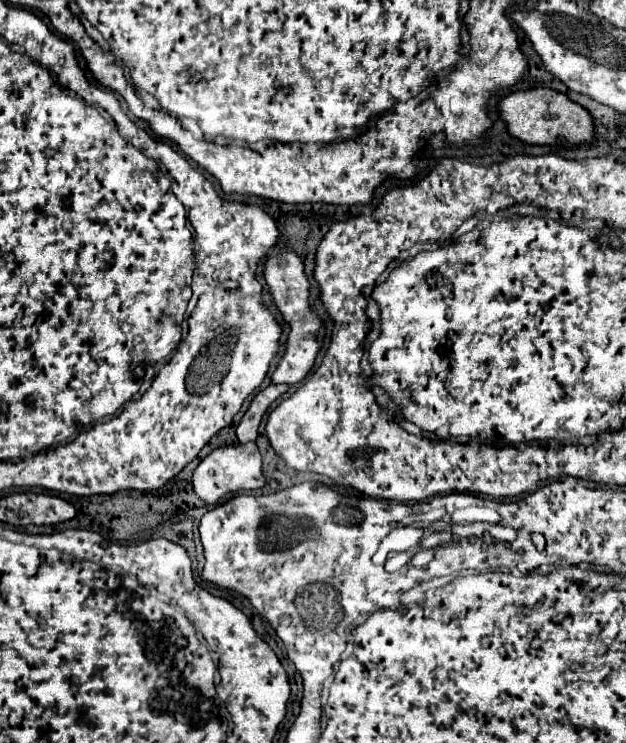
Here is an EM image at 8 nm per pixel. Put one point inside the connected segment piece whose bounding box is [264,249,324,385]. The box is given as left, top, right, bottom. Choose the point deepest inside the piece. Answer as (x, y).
(284, 272)

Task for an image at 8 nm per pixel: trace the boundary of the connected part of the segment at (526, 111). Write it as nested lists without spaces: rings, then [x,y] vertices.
[[[534,87],[528,91],[522,89],[522,91],[508,93],[498,101],[498,113],[506,123],[508,131],[526,143],[534,143],[534,145],[560,143],[560,145],[572,147],[572,145],[578,145],[580,141],[592,141],[590,113],[578,103],[570,101],[564,93],[558,93],[554,89]]]

